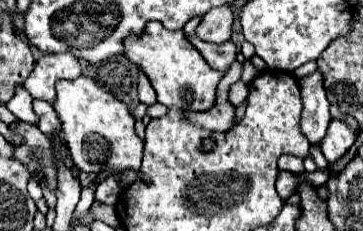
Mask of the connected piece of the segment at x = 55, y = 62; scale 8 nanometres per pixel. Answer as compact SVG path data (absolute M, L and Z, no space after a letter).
M50 53L50 55L42 55L36 65L34 71L28 75L28 79L24 81L26 91L34 97L34 99L44 99L48 103L56 101L56 91L54 91L54 83L60 79L76 79L80 77L80 65L78 59L72 53Z

